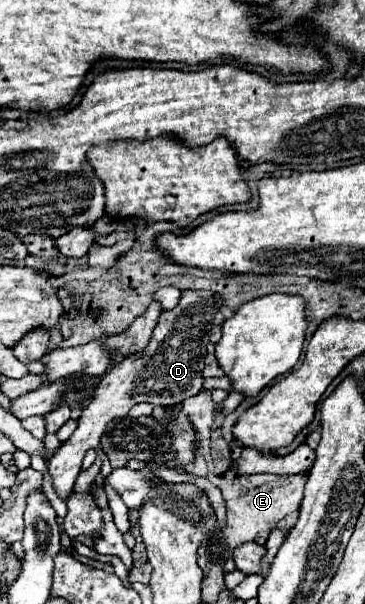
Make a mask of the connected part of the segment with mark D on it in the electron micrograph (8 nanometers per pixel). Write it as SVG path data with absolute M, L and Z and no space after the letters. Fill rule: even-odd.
M181 291L181 299L177 303L175 309L171 311L163 311L159 317L157 327L153 329L151 341L147 343L147 347L139 353L127 355L125 359L121 359L119 363L115 363L99 381L99 385L95 387L95 393L89 401L89 405L83 409L81 417L79 417L79 427L75 429L75 433L69 437L67 443L63 443L57 453L49 459L47 469L49 475L53 479L53 489L59 495L59 499L67 499L67 495L73 491L73 483L81 471L81 461L85 457L87 449L93 449L99 445L99 439L105 431L105 425L115 419L115 415L127 415L129 409L137 403L153 403L153 405L177 405L187 397L197 395L203 389L205 377L203 377L203 365L205 365L205 355L207 355L207 345L209 345L209 335L211 329L219 323L223 323L223 309L225 309L225 299L219 293L213 291Z

